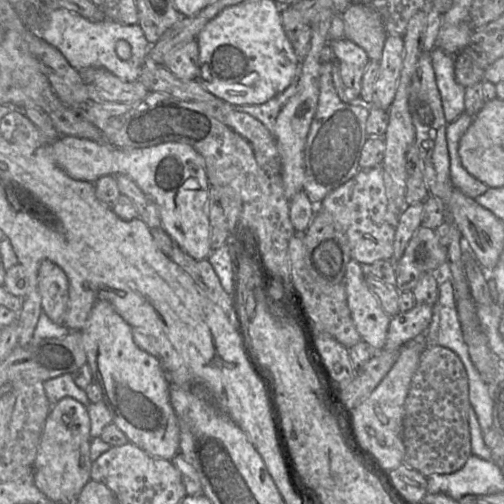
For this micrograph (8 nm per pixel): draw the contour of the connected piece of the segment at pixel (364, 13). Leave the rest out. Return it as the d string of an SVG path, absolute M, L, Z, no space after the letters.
M353 2L341 17L344 37L361 47L370 60L379 62L388 35L379 14L362 3Z

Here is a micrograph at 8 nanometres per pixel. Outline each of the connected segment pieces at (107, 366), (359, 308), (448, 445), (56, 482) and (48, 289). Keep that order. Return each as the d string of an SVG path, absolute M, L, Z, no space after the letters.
M106 300L95 302L80 332L87 356L86 364L90 367L93 381L102 388L103 401L111 413L112 423L126 435L129 442L149 455L171 461L179 454L180 431L176 414L170 403L170 382L160 360L136 345L132 336L132 327Z
M354 259L350 260L346 267L343 282L346 289L347 303L351 312L351 317L362 341L375 351L382 350L391 317L384 312L377 298L369 290L359 262Z
M437 344L421 353L405 401L403 463L428 477L459 470L471 454L469 382L464 364L452 350Z
M64 397L51 407L38 447L33 483L50 500L62 502L76 499L91 480L89 450L91 443L88 409L72 397Z
M43 260L38 270L38 289L42 312L54 323L62 324L68 301L69 282L64 271L55 263Z

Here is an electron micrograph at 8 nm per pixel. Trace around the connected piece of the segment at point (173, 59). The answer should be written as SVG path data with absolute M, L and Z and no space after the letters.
M197 39L171 51L164 60L164 66L179 79L198 81L199 46Z

